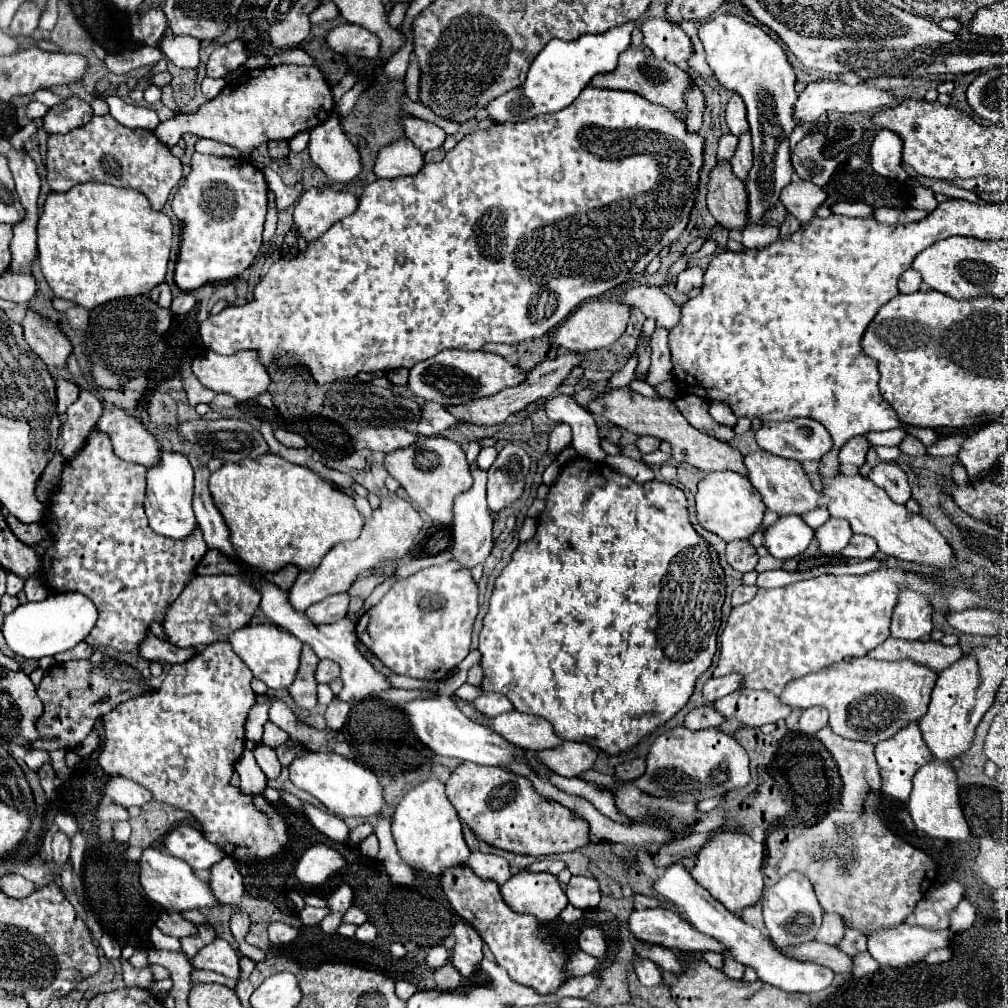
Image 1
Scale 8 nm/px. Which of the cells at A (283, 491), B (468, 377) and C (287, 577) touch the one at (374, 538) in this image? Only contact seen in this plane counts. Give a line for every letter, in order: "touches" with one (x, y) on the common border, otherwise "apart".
A: touches (332, 546)
B: apart
C: touches (294, 581)

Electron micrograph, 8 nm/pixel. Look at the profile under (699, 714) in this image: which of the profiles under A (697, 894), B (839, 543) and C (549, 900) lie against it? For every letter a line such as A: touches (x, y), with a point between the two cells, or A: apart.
A: apart
B: apart
C: apart

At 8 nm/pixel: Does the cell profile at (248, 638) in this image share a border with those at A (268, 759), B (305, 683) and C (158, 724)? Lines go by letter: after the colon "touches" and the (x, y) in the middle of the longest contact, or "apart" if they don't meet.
A: apart
B: touches (298, 665)
C: touches (240, 659)

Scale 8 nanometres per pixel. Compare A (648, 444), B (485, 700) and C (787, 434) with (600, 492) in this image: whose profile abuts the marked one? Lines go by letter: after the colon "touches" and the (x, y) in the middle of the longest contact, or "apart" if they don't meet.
A: apart
B: touches (503, 694)
C: apart

